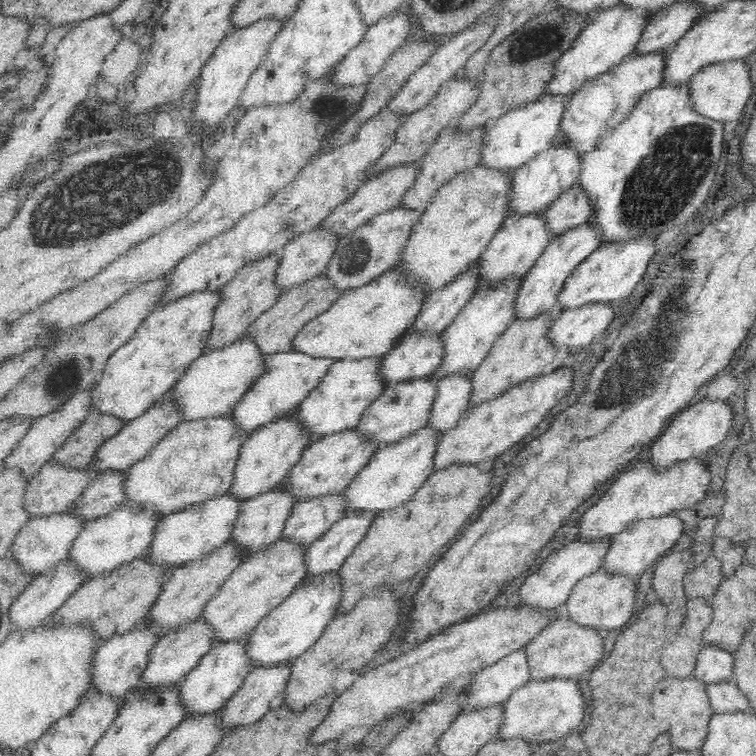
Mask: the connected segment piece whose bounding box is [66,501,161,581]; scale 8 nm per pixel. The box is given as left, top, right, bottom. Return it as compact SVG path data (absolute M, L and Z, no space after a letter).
M124 501L114 512L82 526L81 531L72 539L66 561L73 564L86 581L112 572L122 564L143 556L150 544L151 532L160 518Z

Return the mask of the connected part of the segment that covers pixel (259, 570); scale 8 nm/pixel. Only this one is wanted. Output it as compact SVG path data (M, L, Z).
M279 539L264 551L244 560L222 582L218 593L210 597L202 608L201 618L209 626L212 646L248 637L252 629L273 608L282 602L305 575L303 552L306 546L296 546Z

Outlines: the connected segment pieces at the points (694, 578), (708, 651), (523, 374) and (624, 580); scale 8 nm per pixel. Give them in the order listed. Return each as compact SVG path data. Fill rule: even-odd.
M708 556L700 566L690 570L683 576L682 586L688 599L702 597L710 600L722 582L721 561L714 556Z
M705 644L693 670L704 683L728 681L733 676L733 656L713 644Z
M543 315L528 321L515 321L498 336L488 356L469 379L471 391L467 400L468 409L497 399L524 380L536 379L543 375L544 368L553 362L555 353L553 346L546 341L546 330L552 323L553 315Z
M598 569L596 572L581 578L574 586L563 607L566 618L582 626L594 630L618 631L624 624L630 622L636 599L637 579L622 576L621 574L608 574Z

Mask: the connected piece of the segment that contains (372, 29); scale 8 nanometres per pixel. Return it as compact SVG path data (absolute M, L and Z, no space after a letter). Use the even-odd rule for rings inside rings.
M394 12L378 22L370 25L361 36L360 42L351 48L346 56L333 68L329 82L339 86L339 88L356 88L356 86L367 85L376 72L394 54L398 48L406 43L410 34L412 23L407 13Z

